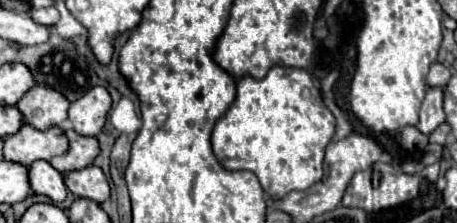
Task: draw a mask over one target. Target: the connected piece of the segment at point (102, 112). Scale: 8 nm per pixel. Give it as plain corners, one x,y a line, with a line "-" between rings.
105,87
89,89
79,101
73,101
69,107
69,121
73,129
81,135
97,135
107,119
111,109
111,95

